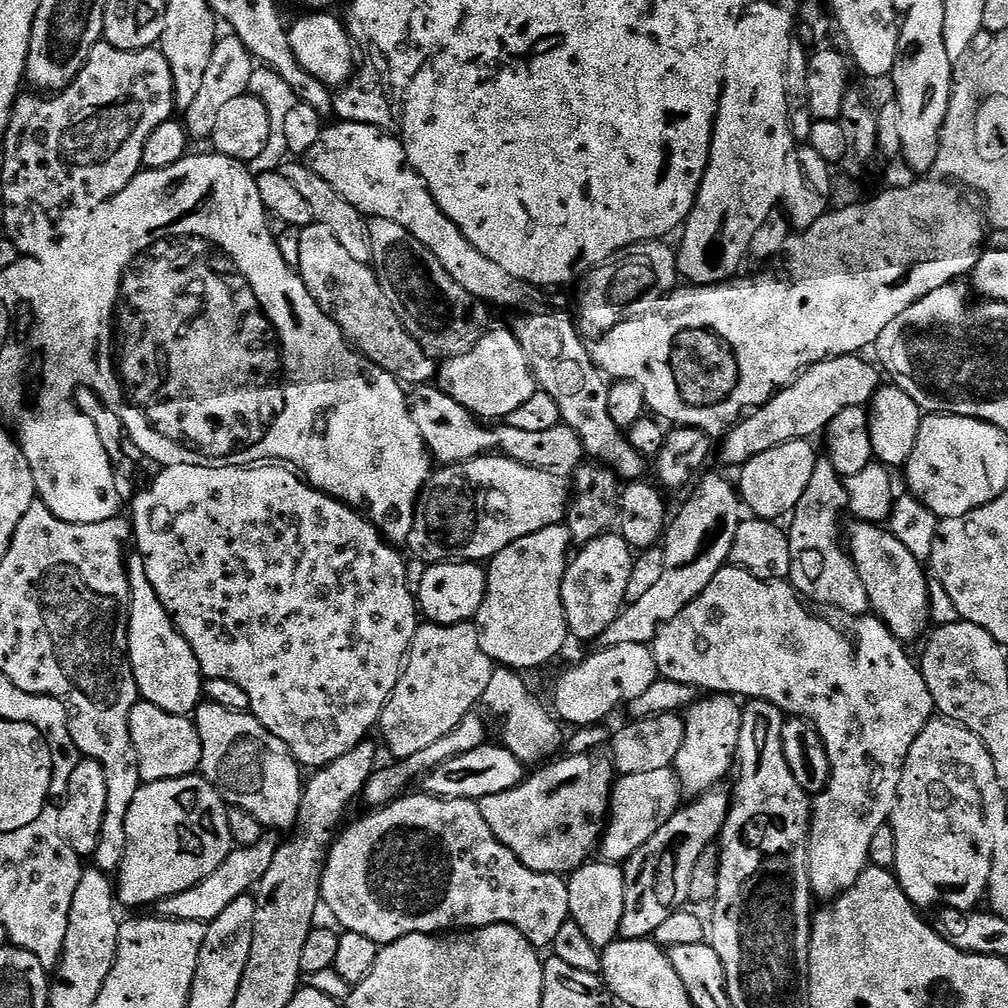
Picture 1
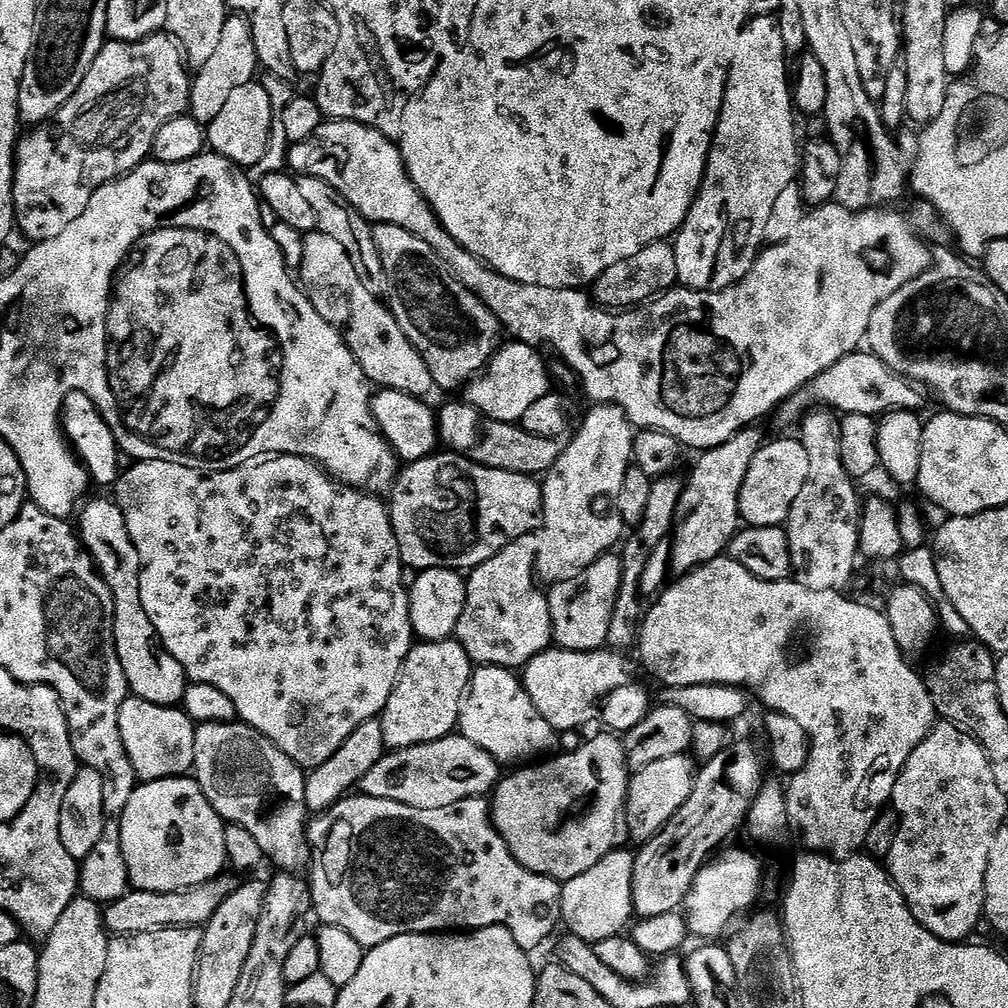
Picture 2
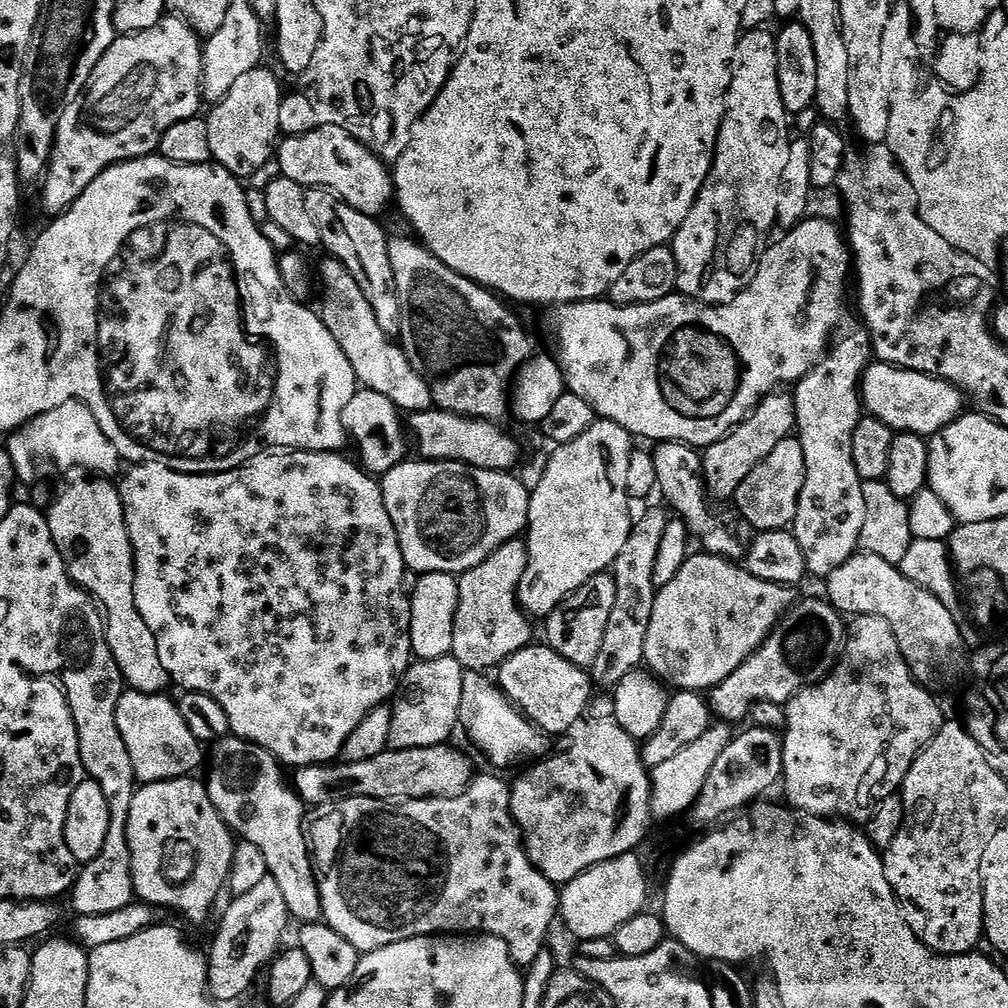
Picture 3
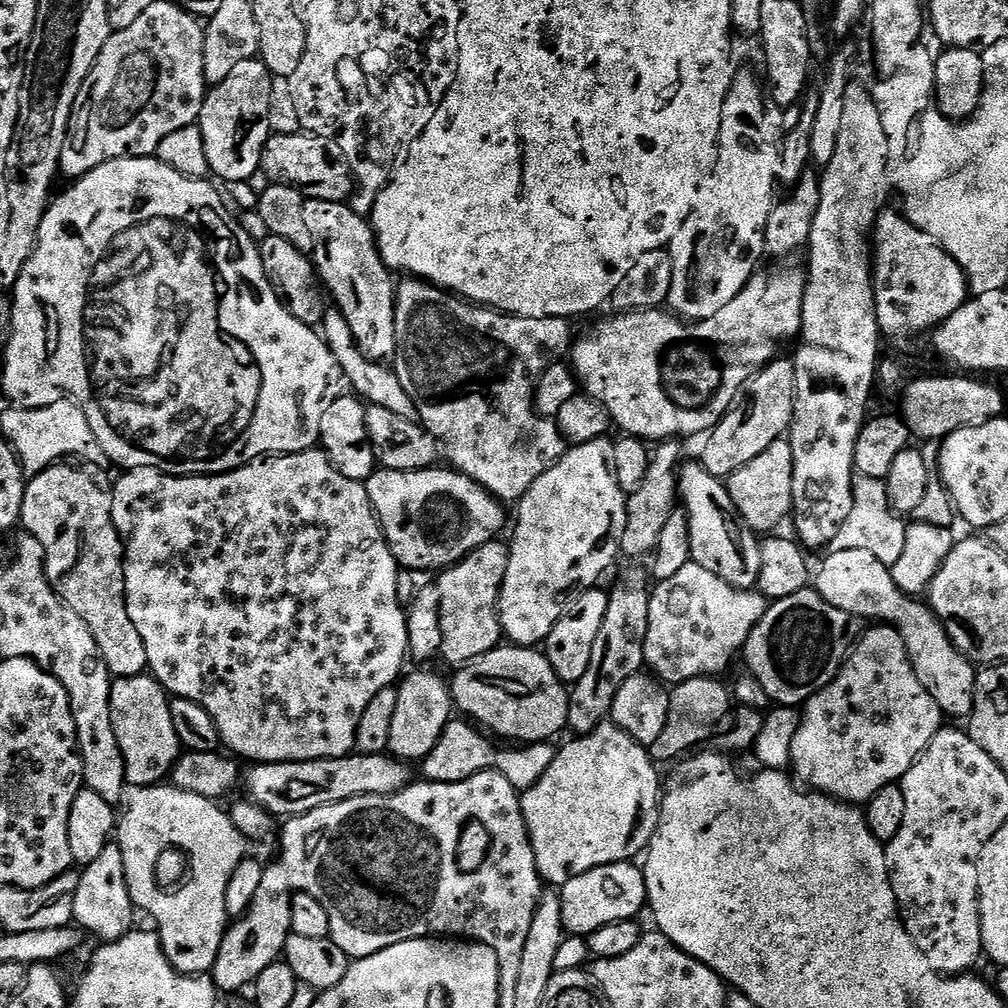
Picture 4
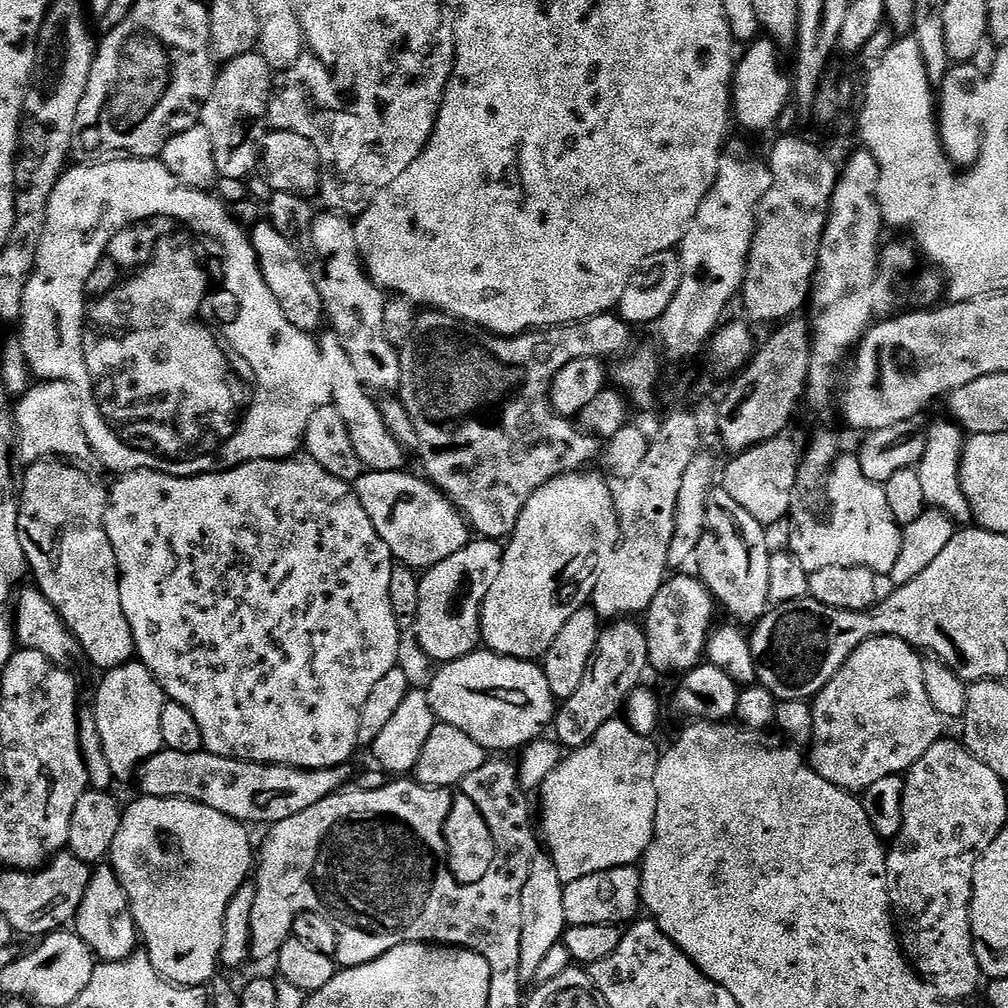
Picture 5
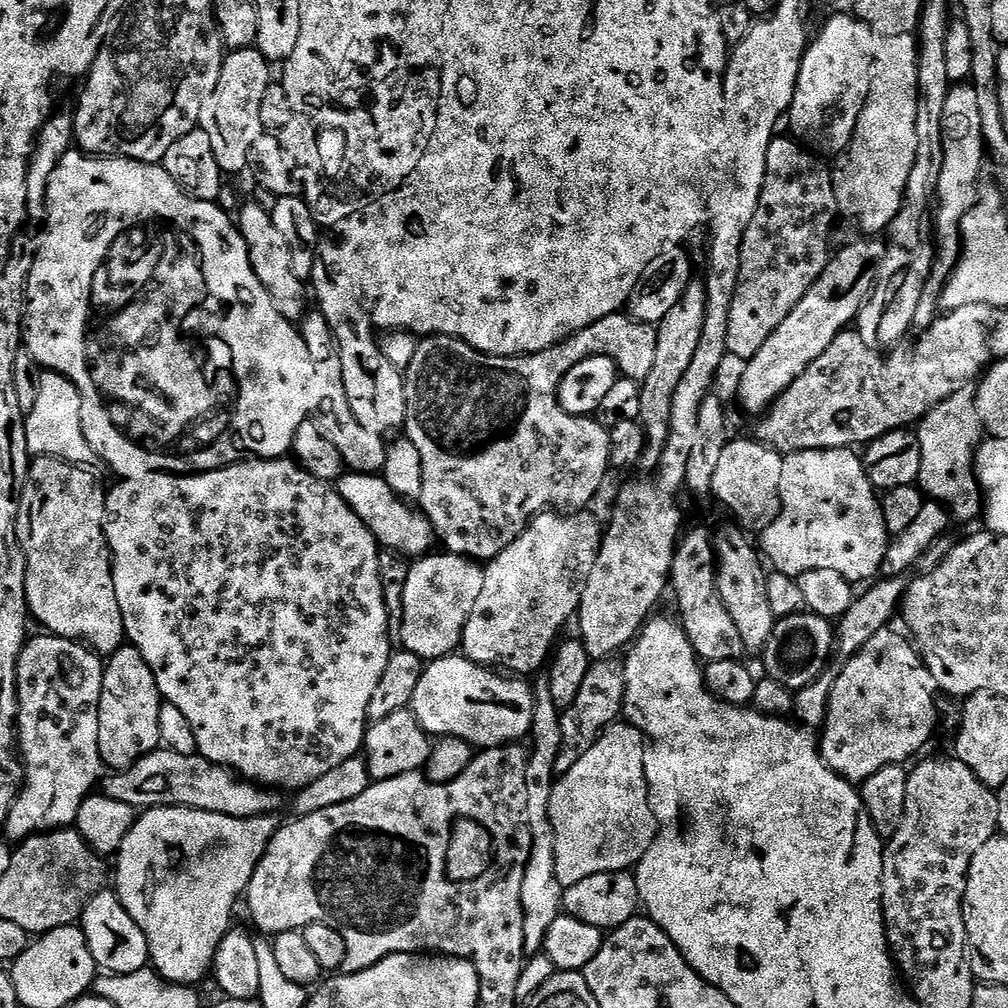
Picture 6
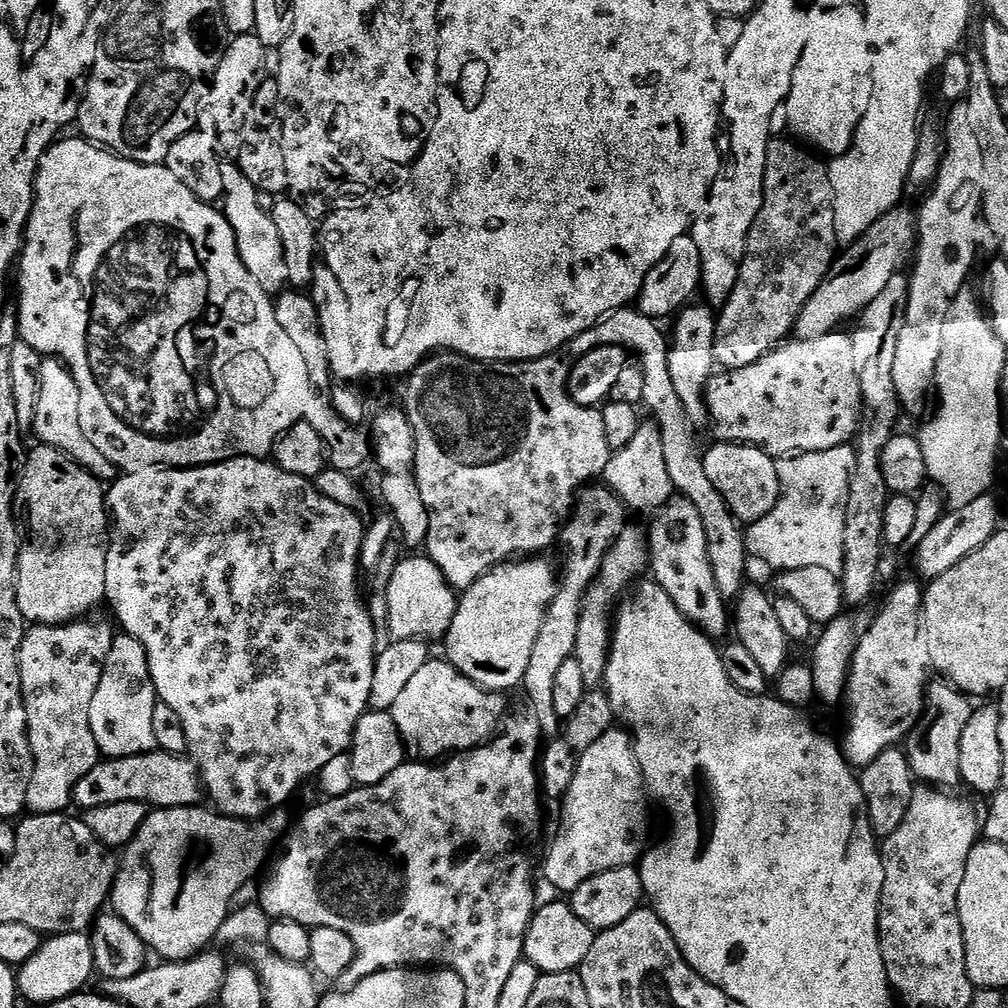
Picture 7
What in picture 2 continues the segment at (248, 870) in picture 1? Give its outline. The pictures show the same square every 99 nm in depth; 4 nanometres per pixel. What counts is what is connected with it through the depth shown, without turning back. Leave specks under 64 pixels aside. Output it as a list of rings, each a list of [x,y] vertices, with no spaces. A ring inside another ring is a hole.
[[[221,874],[202,886],[194,886],[177,892],[151,892],[130,890],[122,898],[103,909],[104,926],[113,937],[146,934],[163,928],[200,928],[226,902],[226,898],[238,887],[235,875]]]

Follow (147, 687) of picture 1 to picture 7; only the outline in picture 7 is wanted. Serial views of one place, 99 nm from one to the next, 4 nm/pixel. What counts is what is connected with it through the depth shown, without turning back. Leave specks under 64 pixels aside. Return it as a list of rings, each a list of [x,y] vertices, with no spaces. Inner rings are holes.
[[[47,446],[37,449],[37,452],[27,453],[16,495],[18,527],[22,537],[18,558],[18,610],[22,610],[25,621],[32,626],[71,624],[87,617],[84,616],[87,612],[105,603],[106,554],[110,531],[106,488],[63,452]]]

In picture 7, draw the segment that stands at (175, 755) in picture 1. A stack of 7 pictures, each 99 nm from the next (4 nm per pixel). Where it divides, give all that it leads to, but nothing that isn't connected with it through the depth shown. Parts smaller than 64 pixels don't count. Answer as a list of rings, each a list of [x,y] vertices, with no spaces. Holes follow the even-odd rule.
[[[120,634],[112,641],[112,649],[104,663],[94,702],[90,702],[90,730],[98,742],[101,757],[117,760],[157,751],[154,738],[154,710],[158,703],[156,687],[150,678],[148,655],[135,638]]]

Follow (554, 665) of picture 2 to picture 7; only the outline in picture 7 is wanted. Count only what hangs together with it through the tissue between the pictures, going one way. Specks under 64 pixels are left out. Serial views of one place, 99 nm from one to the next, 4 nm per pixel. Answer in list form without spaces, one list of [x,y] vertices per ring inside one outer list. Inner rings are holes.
[[[429,658],[413,680],[406,682],[390,711],[394,726],[398,726],[400,737],[409,749],[417,748],[424,758],[444,758],[481,747],[501,727],[509,711],[504,700],[507,699],[501,693],[487,692],[470,682],[447,660]]]

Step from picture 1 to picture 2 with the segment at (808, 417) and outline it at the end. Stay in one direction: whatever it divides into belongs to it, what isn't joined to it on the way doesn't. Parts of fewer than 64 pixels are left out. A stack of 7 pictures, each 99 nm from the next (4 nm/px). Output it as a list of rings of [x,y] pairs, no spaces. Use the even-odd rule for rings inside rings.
[[[857,350],[846,358],[834,362],[830,370],[818,374],[806,388],[784,401],[778,409],[778,417],[784,424],[795,425],[813,407],[823,406],[837,414],[866,414],[879,418],[886,412],[916,412],[923,406],[921,389],[903,376],[891,372],[873,352]]]

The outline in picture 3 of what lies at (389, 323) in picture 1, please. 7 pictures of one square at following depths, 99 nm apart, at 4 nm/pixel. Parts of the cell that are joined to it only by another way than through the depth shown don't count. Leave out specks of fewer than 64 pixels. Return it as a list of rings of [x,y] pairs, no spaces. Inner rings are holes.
[[[324,258],[318,268],[318,284],[324,287],[324,297],[320,300],[318,315],[334,334],[334,342],[342,346],[342,354],[350,358],[350,366],[354,370],[357,381],[363,387],[374,390],[374,394],[383,394],[390,398],[401,413],[411,414],[424,412],[433,407],[432,395],[425,377],[410,366],[404,349],[389,333],[382,330],[374,310],[362,294],[362,290],[342,262]]]

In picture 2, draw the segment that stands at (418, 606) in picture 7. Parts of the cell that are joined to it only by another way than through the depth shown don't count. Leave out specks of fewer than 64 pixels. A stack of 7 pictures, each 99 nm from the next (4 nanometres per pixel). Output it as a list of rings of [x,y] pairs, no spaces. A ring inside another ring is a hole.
[[[529,534],[507,544],[501,552],[494,554],[494,558],[471,569],[466,580],[468,593],[465,608],[462,610],[461,617],[458,618],[454,636],[466,650],[473,665],[520,670],[538,654],[547,652],[553,647],[550,606],[545,589],[538,583],[536,575],[536,558],[540,555],[540,546],[541,541],[535,535]]]

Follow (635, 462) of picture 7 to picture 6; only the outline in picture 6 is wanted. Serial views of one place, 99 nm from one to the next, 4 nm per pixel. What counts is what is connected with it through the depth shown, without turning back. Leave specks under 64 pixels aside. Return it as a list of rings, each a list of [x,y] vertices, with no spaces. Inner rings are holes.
[[[703,283],[689,284],[684,297],[670,310],[670,314],[666,314],[666,318],[660,320],[656,328],[658,350],[654,350],[654,367],[640,384],[640,420],[644,425],[644,452],[640,455],[640,468],[655,469],[667,444],[674,390],[697,353],[702,326],[706,319],[706,300],[707,290]]]

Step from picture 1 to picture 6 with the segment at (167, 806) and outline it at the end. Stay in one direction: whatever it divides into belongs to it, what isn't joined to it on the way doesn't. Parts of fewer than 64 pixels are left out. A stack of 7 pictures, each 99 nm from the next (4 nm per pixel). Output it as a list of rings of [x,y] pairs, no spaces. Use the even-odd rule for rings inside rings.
[[[149,808],[137,815],[130,834],[126,834],[119,852],[115,853],[114,856],[114,861],[116,860],[116,868],[114,864],[114,884],[116,880],[114,891],[116,897],[122,902],[122,906],[126,906],[130,918],[134,918],[134,922],[138,922],[142,934],[146,934],[151,967],[163,979],[167,980],[169,984],[196,986],[199,985],[198,982],[204,975],[207,977],[211,973],[214,954],[218,950],[222,938],[228,933],[229,928],[233,927],[232,911],[235,910],[236,903],[239,900],[241,903],[242,897],[247,893],[250,878],[254,874],[258,862],[263,858],[264,852],[268,848],[268,843],[274,838],[277,830],[282,827],[282,820],[279,820],[280,818],[276,814],[251,816],[250,818],[234,818],[226,814],[207,812],[197,808]]]

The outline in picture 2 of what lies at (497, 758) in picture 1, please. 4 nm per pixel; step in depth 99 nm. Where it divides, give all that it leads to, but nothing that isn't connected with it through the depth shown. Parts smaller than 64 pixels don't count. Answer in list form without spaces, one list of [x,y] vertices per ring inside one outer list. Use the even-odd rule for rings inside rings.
[[[461,734],[389,751],[362,778],[358,788],[370,798],[402,802],[414,810],[438,810],[475,796],[487,797],[502,779],[502,765]]]

